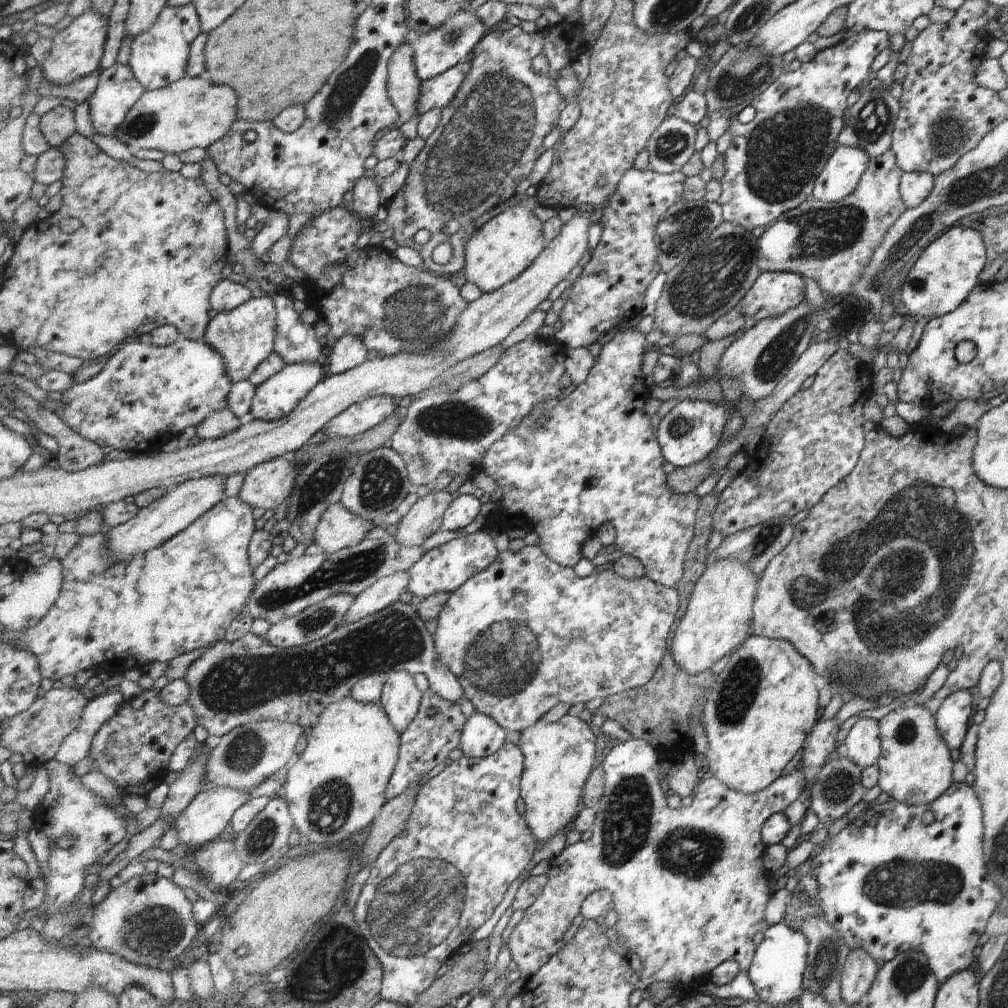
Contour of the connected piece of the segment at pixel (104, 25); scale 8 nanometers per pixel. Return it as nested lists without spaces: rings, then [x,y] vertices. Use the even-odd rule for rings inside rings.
[[[88,9],[77,16],[68,27],[53,35],[50,55],[38,64],[42,69],[43,78],[56,85],[71,85],[101,70],[108,37],[108,18]]]

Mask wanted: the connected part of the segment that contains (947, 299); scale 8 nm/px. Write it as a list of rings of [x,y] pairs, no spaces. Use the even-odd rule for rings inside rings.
[[[950,227],[938,238],[934,238],[919,254],[904,279],[896,287],[901,302],[911,318],[938,317],[960,305],[965,295],[977,282],[986,254],[981,236],[973,229]]]

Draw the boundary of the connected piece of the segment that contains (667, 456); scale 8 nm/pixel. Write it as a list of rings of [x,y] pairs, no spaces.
[[[743,394],[733,401],[724,400],[721,403],[711,403],[702,400],[683,399],[659,423],[657,429],[664,459],[676,468],[696,465],[699,461],[709,457],[709,453],[717,444],[724,424],[731,414],[737,413],[745,420],[753,410],[753,400]]]

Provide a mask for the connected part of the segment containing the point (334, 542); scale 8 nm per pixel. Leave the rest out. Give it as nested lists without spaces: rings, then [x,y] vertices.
[[[340,502],[331,505],[321,517],[318,530],[313,538],[323,552],[333,554],[344,548],[349,548],[355,542],[365,538],[367,521],[359,515],[349,512]]]

